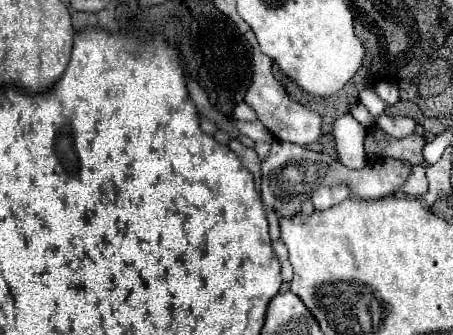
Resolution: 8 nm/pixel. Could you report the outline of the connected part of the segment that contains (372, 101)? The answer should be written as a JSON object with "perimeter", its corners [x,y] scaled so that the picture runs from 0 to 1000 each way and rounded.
{"perimeter":[[[804,260],[804,266],[790,278],[790,301],[795,301],[826,349],[834,349],[834,343],[852,325],[852,307],[830,284],[826,260]]]}

